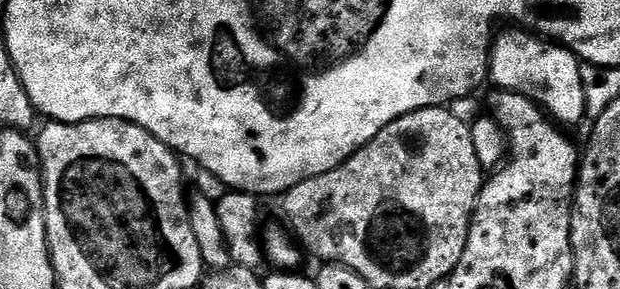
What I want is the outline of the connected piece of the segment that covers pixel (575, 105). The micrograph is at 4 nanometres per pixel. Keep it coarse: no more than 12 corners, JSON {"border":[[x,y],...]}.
{"border":[[531,29],[492,40],[493,87],[585,121],[580,59]]}

